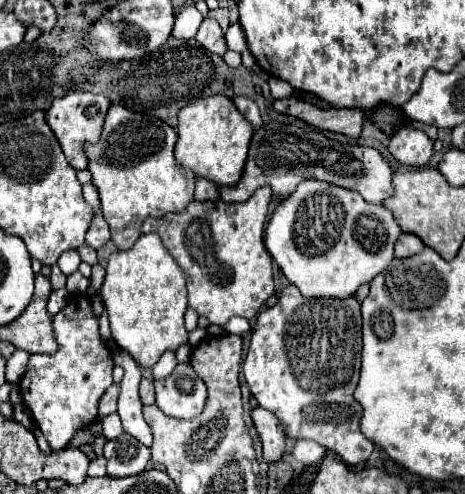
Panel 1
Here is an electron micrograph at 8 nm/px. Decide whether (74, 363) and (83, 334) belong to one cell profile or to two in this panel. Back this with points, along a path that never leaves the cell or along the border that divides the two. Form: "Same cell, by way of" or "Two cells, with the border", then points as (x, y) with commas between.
Same cell, by way of (70, 345)

